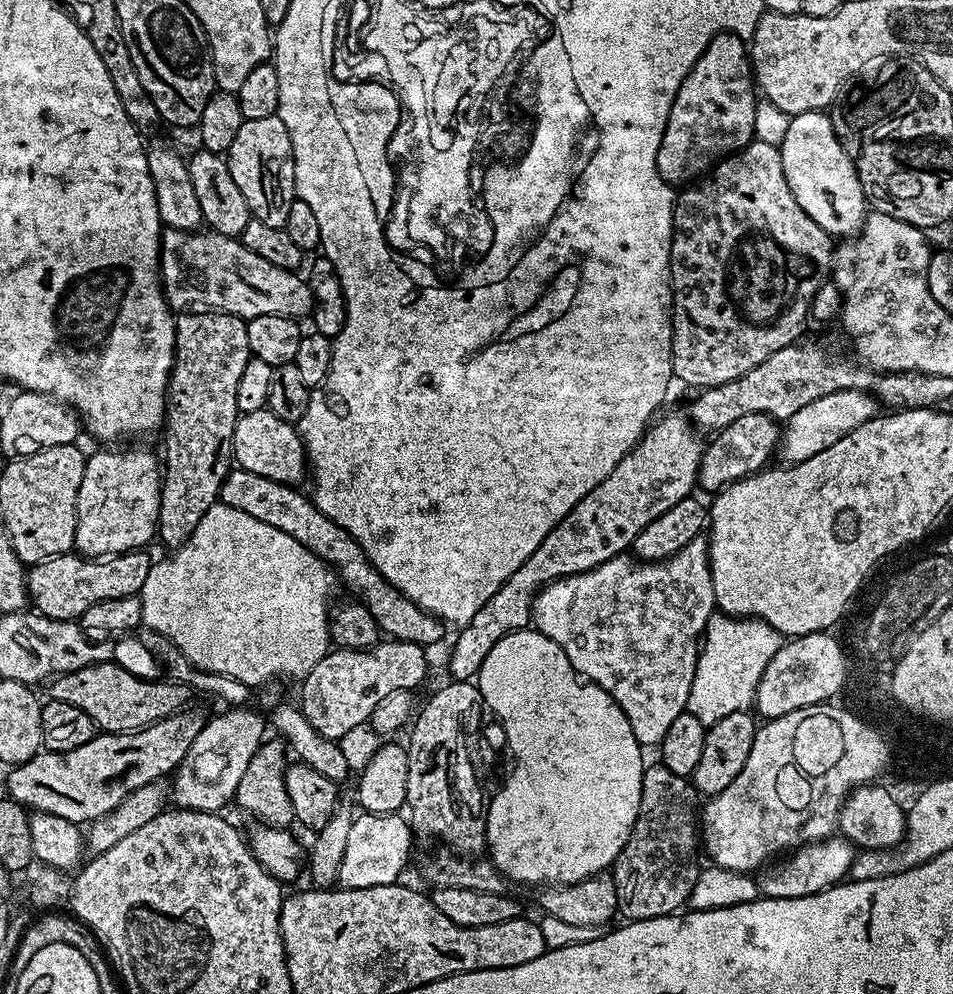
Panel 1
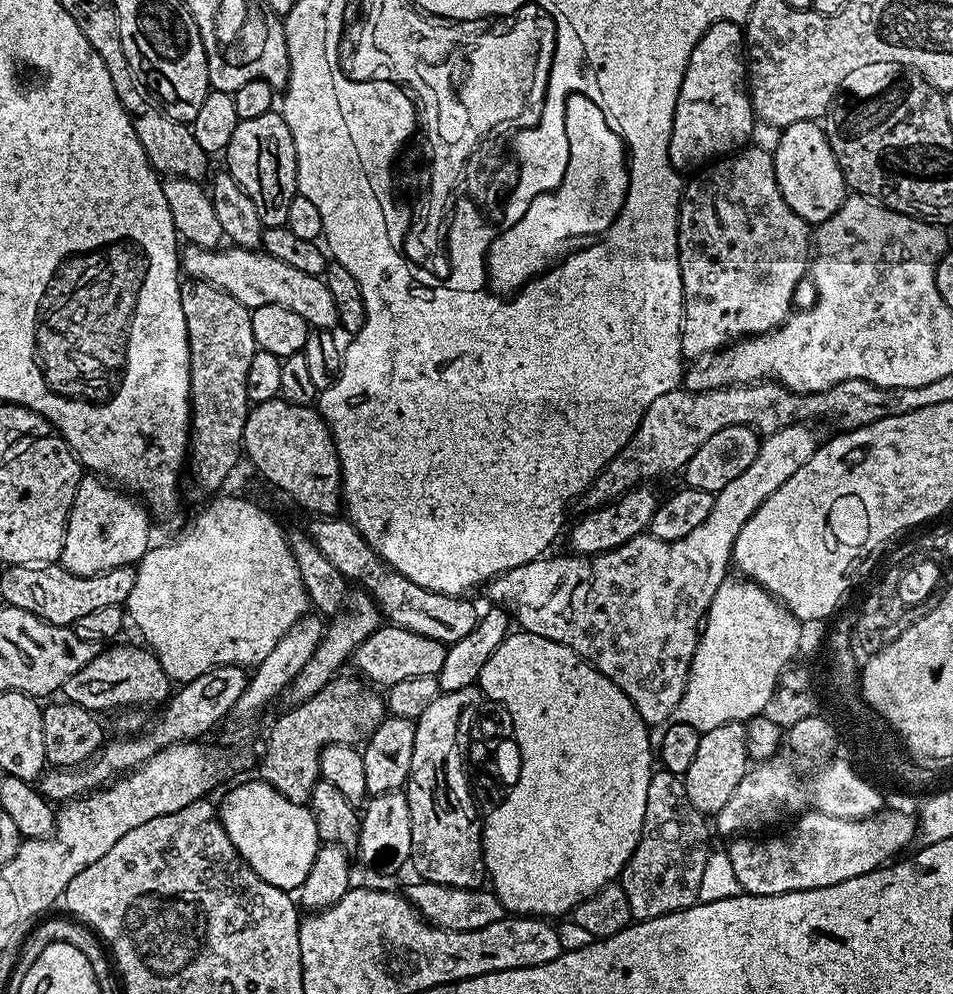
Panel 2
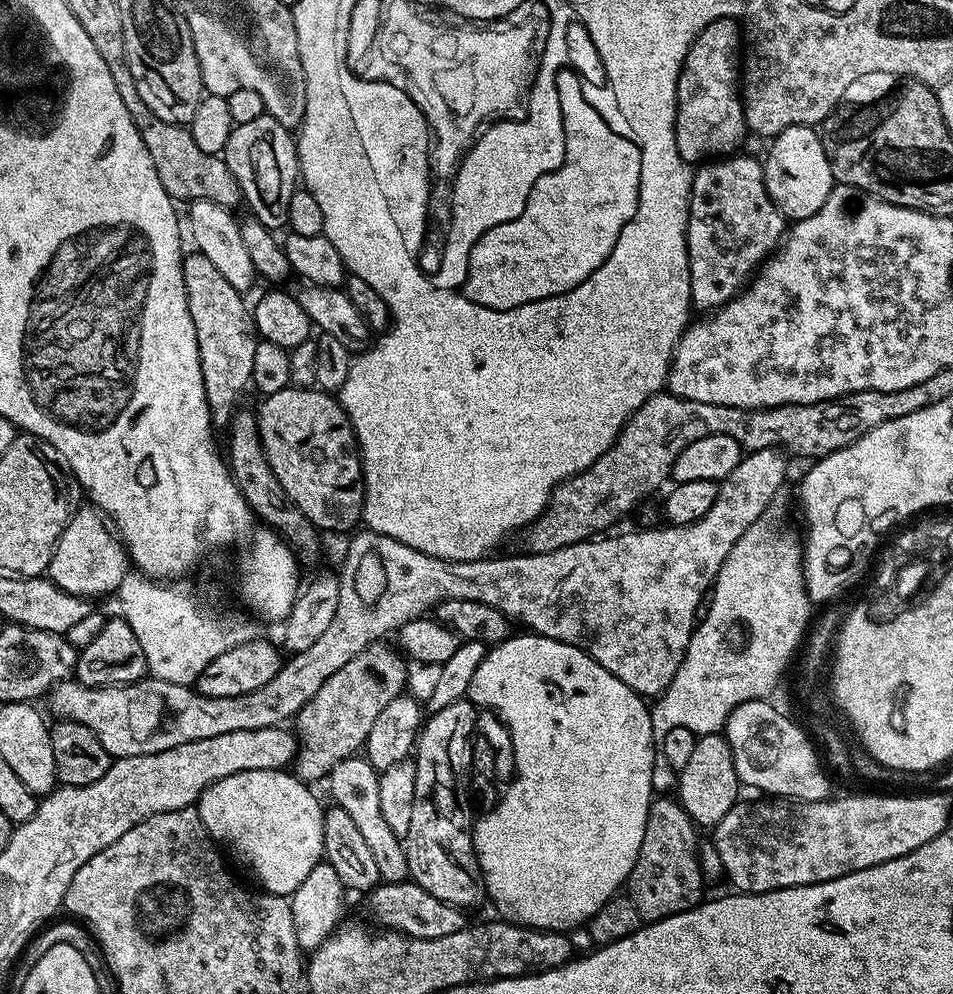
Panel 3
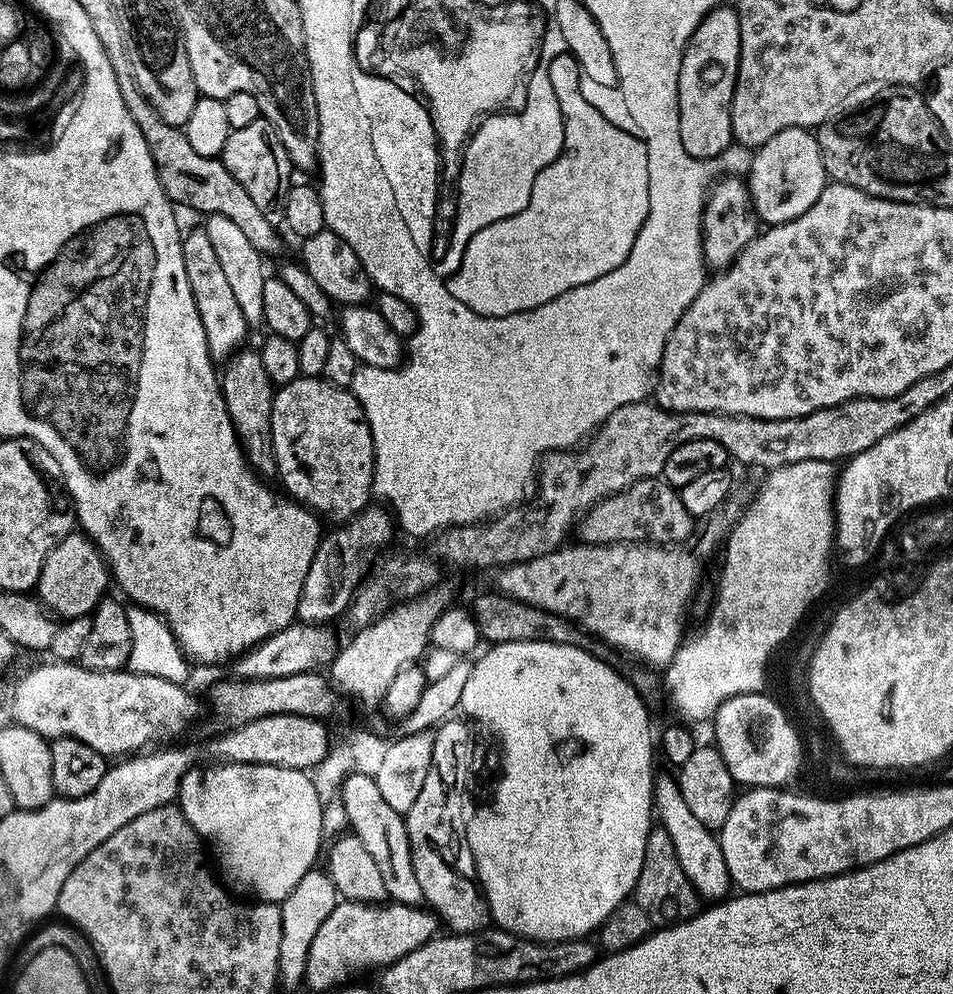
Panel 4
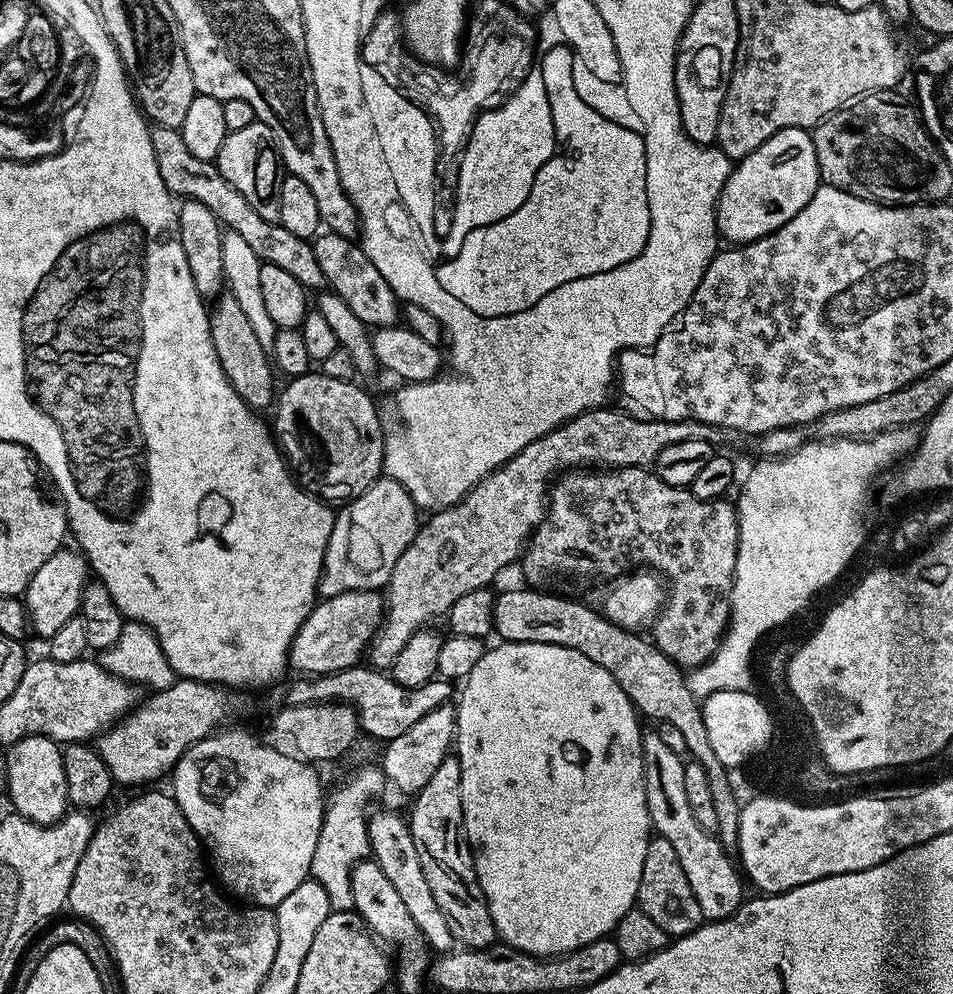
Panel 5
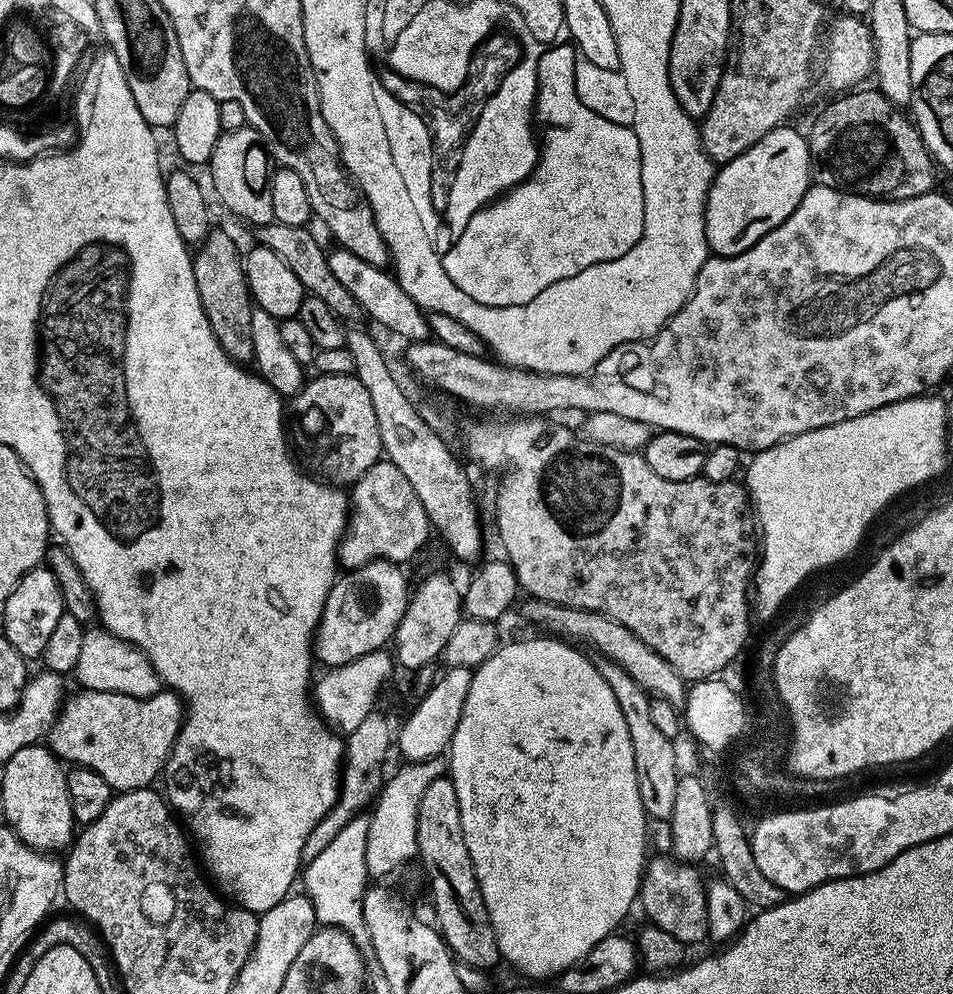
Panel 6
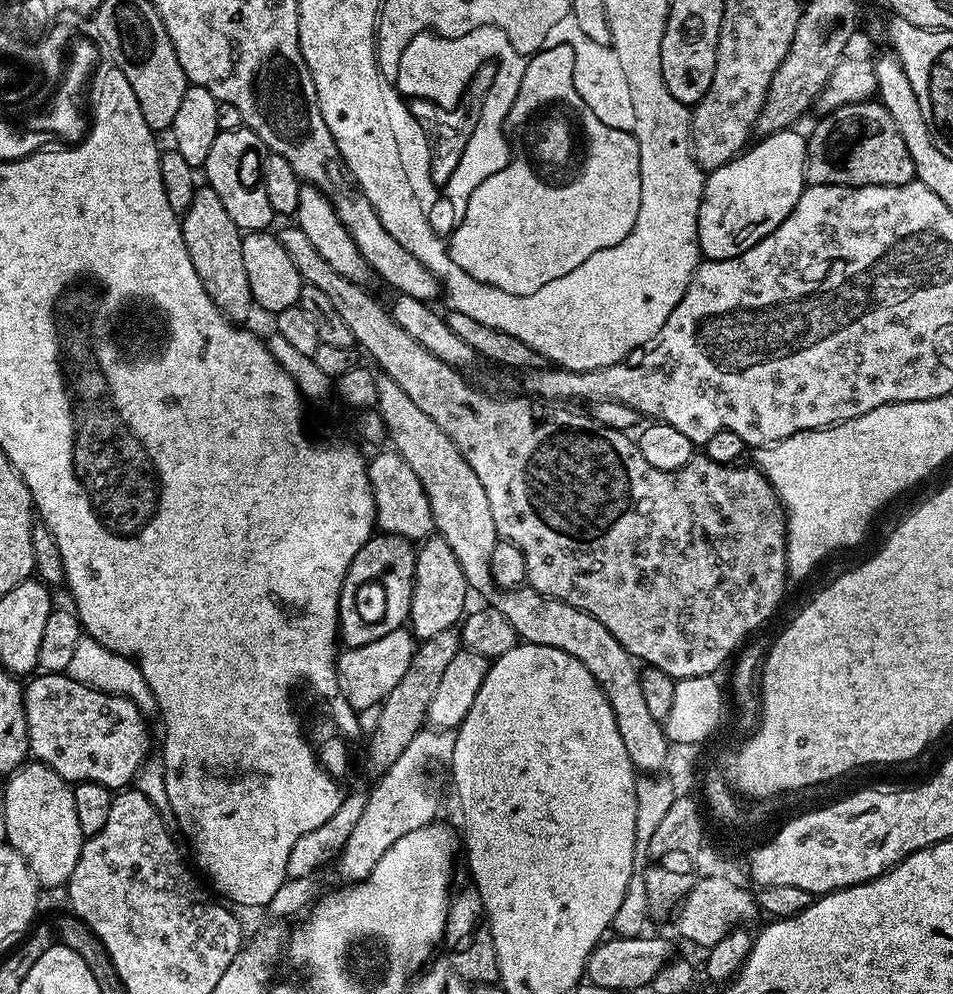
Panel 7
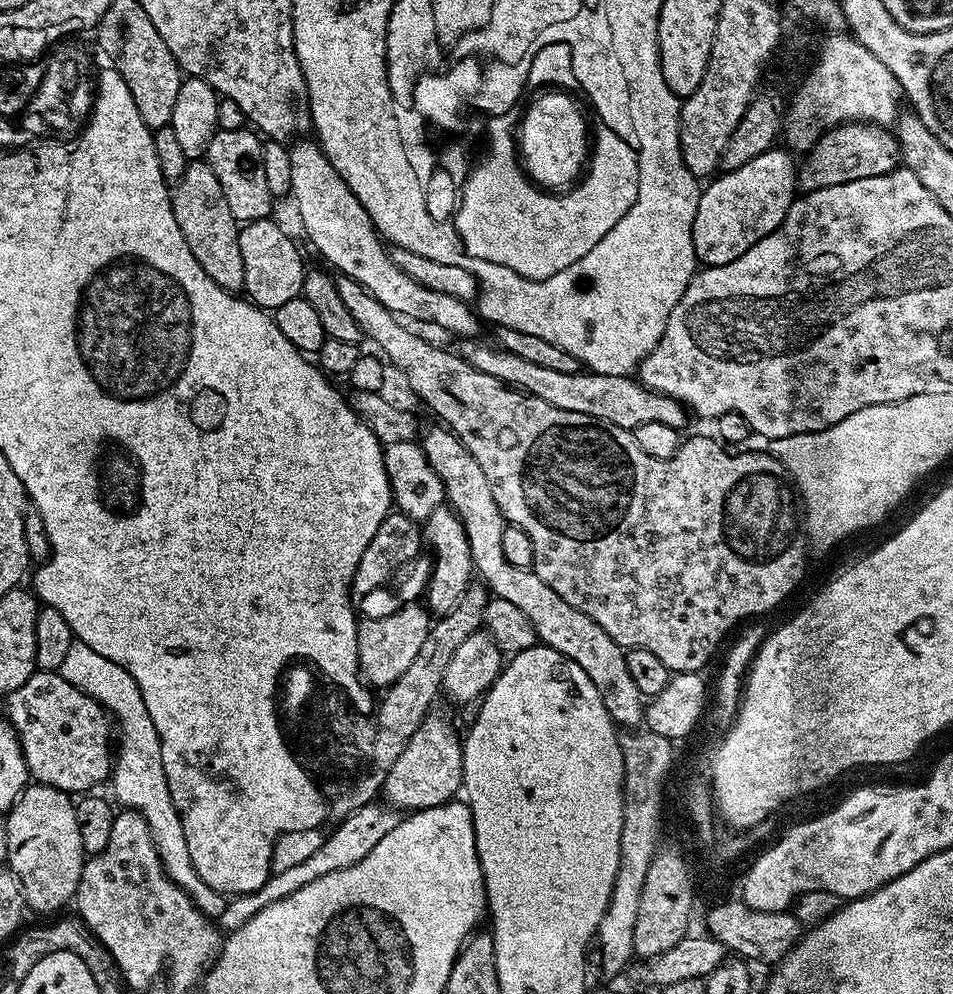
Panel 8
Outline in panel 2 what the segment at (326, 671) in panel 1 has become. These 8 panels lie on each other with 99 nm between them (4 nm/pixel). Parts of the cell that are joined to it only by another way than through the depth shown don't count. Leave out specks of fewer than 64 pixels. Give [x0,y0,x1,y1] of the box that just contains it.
[351,623,447,686]

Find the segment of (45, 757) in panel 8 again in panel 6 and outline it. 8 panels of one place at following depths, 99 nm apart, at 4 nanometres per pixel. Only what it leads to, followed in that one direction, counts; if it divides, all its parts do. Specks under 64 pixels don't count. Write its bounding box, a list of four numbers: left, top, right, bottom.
[46,690,185,793]

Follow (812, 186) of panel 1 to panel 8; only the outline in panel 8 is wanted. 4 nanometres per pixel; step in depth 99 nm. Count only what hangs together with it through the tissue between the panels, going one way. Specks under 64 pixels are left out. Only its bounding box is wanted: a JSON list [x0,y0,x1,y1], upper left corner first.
[692,151,798,268]

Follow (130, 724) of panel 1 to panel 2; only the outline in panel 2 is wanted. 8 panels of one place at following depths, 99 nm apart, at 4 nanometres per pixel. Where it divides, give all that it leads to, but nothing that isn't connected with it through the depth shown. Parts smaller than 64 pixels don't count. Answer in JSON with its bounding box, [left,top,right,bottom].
[62,643,174,714]

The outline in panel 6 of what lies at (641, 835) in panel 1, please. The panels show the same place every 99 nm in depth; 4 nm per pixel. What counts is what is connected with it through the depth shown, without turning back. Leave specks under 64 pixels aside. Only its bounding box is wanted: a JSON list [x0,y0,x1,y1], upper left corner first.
[639,855,708,946]

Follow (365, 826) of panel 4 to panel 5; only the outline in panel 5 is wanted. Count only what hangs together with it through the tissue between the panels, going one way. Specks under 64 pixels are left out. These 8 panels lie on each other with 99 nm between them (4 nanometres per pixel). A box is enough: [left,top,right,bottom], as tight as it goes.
[367,810,457,954]

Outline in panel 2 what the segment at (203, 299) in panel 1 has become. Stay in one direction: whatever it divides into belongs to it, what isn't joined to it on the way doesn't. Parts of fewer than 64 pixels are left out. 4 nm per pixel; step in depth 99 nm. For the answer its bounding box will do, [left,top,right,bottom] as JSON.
[180,246,339,330]

